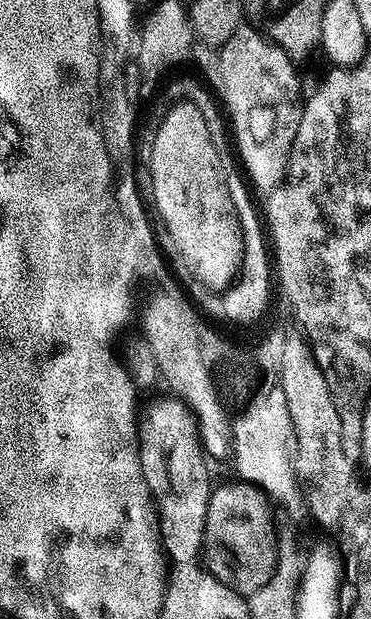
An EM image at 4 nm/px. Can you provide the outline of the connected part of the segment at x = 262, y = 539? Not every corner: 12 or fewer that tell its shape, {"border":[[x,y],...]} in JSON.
{"border":[[263,489],[212,491],[207,571],[249,598],[275,573],[277,527]]}

